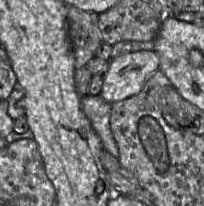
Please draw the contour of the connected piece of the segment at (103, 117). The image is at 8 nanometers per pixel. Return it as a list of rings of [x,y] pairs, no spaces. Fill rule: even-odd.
[[[86,95],[81,98],[81,108],[89,119],[93,130],[99,136],[102,147],[119,159],[119,150],[110,128],[112,105],[99,95]]]

